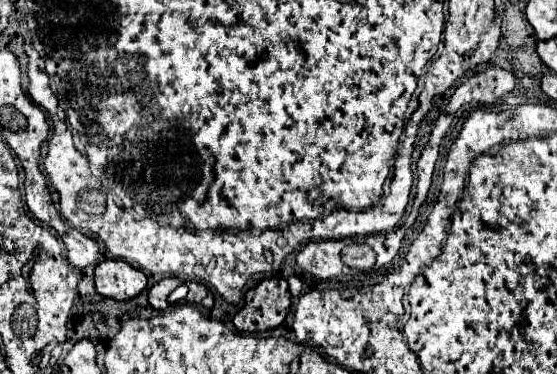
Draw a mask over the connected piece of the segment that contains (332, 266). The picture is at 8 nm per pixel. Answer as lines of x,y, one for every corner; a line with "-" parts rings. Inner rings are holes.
319,240
319,242
309,242
299,254
297,254
297,264
317,276
317,278
331,278
343,272
345,264
341,260
341,252
347,246
345,240

